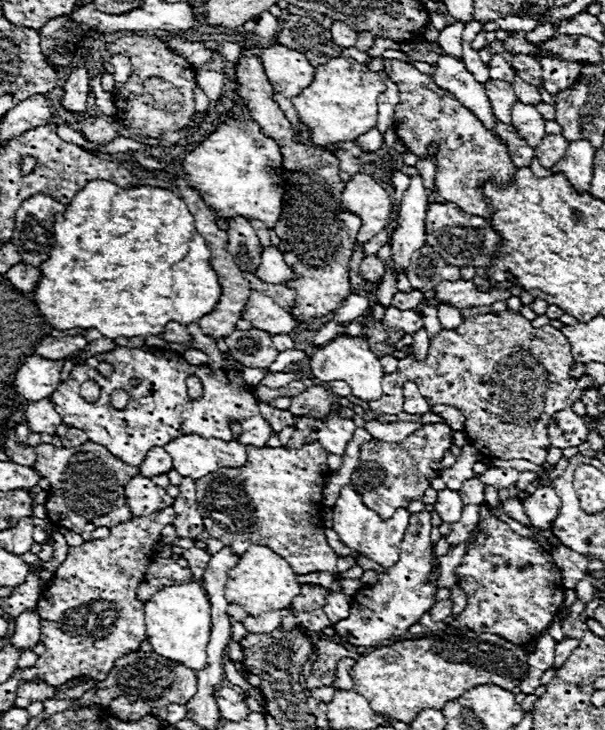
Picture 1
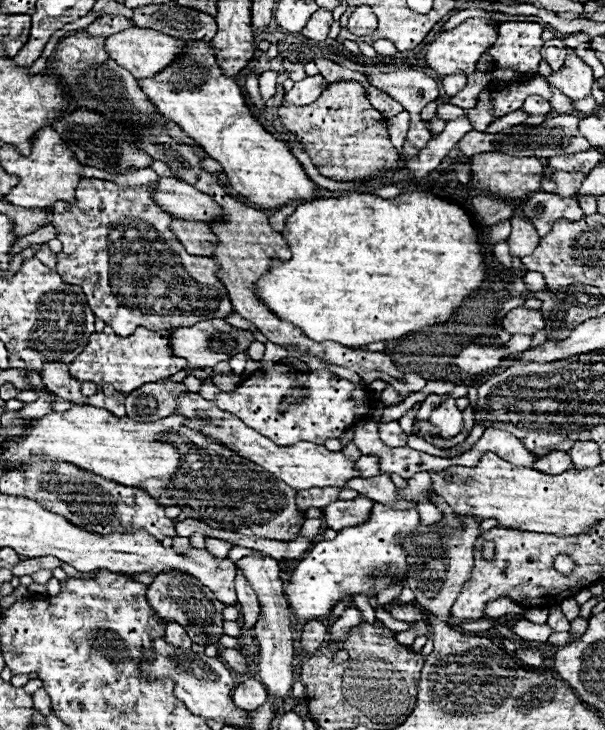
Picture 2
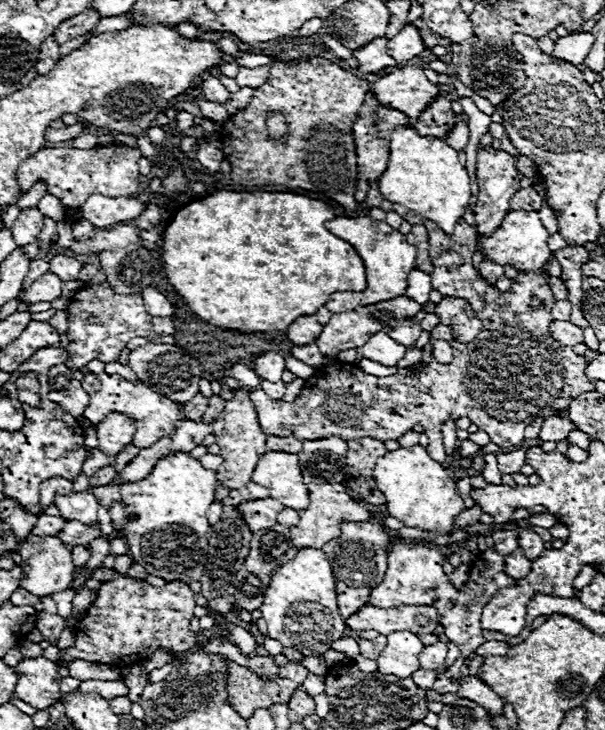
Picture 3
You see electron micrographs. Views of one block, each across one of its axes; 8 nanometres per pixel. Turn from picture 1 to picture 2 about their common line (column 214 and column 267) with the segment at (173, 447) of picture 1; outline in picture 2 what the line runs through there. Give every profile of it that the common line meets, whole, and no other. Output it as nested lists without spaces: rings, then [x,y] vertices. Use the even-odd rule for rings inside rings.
[[[192,392],[182,394],[178,398],[176,414],[184,416],[192,430],[198,430],[198,432],[206,434],[206,436],[222,442],[224,446],[232,448],[240,456],[260,464],[262,468],[266,468],[268,472],[272,472],[274,476],[284,480],[294,490],[300,490],[300,488],[328,488],[328,486],[344,488],[344,484],[348,480],[360,476],[360,472],[354,468],[354,462],[348,460],[342,452],[330,452],[324,446],[310,444],[310,442],[300,442],[300,444],[294,444],[294,446],[276,446],[266,436],[248,428],[240,418],[218,410],[212,402],[204,400],[198,394],[192,394]]]

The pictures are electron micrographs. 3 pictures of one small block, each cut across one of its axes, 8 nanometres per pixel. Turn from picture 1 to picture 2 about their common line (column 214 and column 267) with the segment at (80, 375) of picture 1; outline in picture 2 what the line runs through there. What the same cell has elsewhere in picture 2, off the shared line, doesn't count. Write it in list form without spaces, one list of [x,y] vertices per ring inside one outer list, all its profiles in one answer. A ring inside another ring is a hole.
[[[278,364],[268,376],[256,378],[250,376],[244,380],[234,392],[222,392],[216,388],[210,380],[204,380],[200,396],[206,400],[214,400],[220,408],[226,412],[232,412],[238,416],[244,424],[258,430],[262,436],[268,436],[278,446],[292,446],[296,442],[312,442],[312,444],[324,444],[328,438],[338,438],[346,428],[358,424],[366,416],[370,416],[370,400],[368,392],[360,390],[356,384],[338,378],[332,372],[326,370],[312,370],[312,372],[298,372],[296,368],[288,364]],[[304,386],[306,396],[302,402],[292,404],[288,412],[278,412],[280,402],[288,396],[290,388]]]

